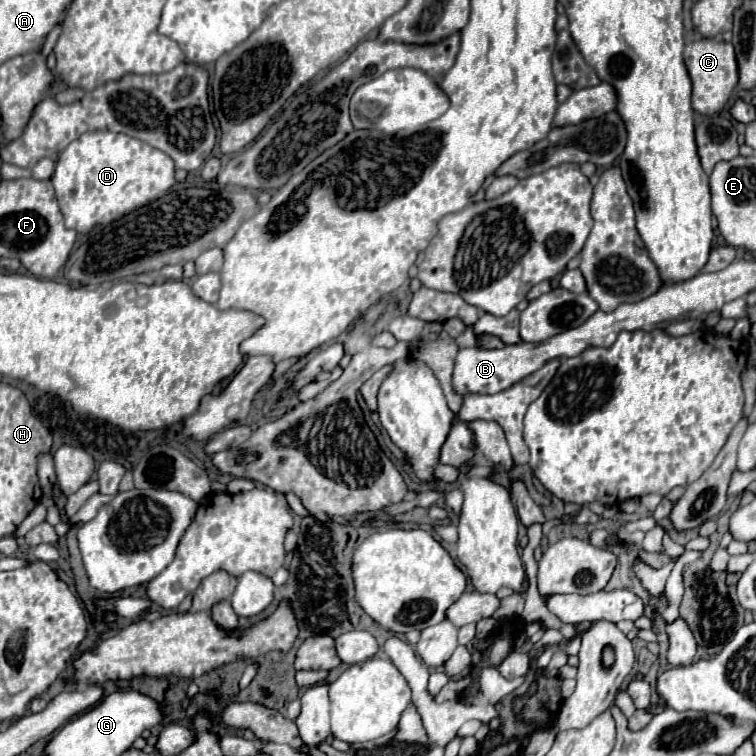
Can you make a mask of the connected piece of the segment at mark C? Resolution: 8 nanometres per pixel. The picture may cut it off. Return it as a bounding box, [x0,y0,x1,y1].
[684,38,738,116]

